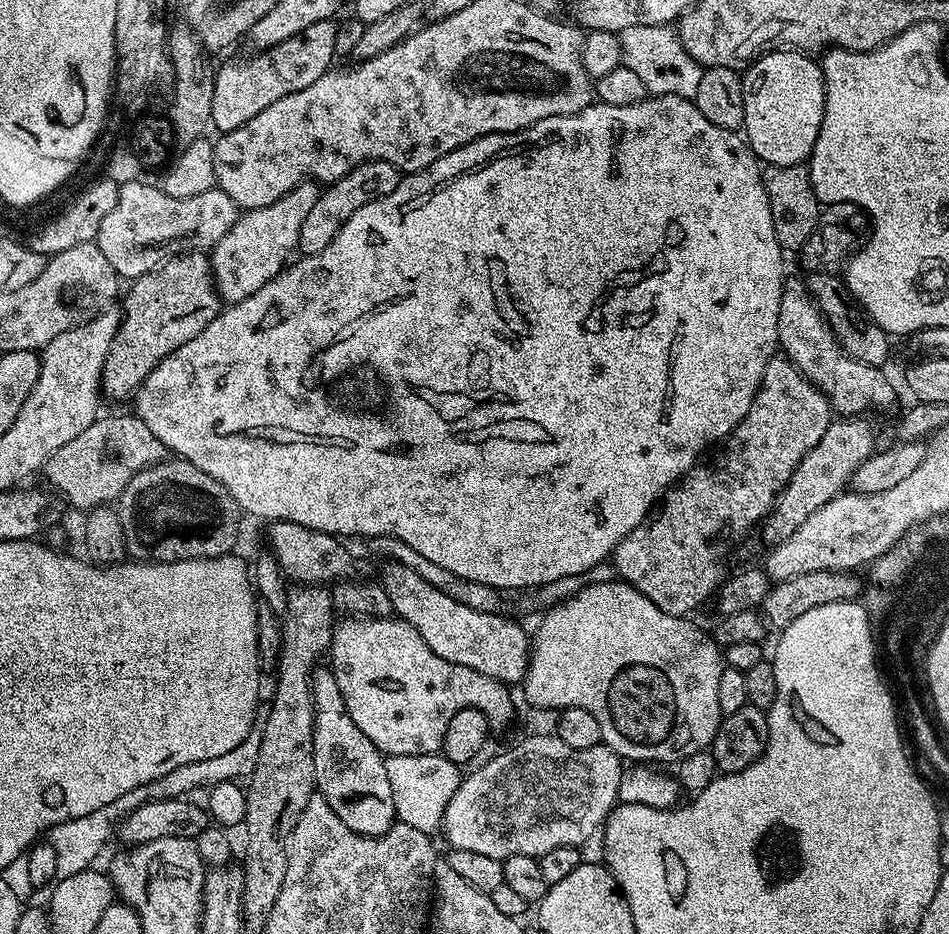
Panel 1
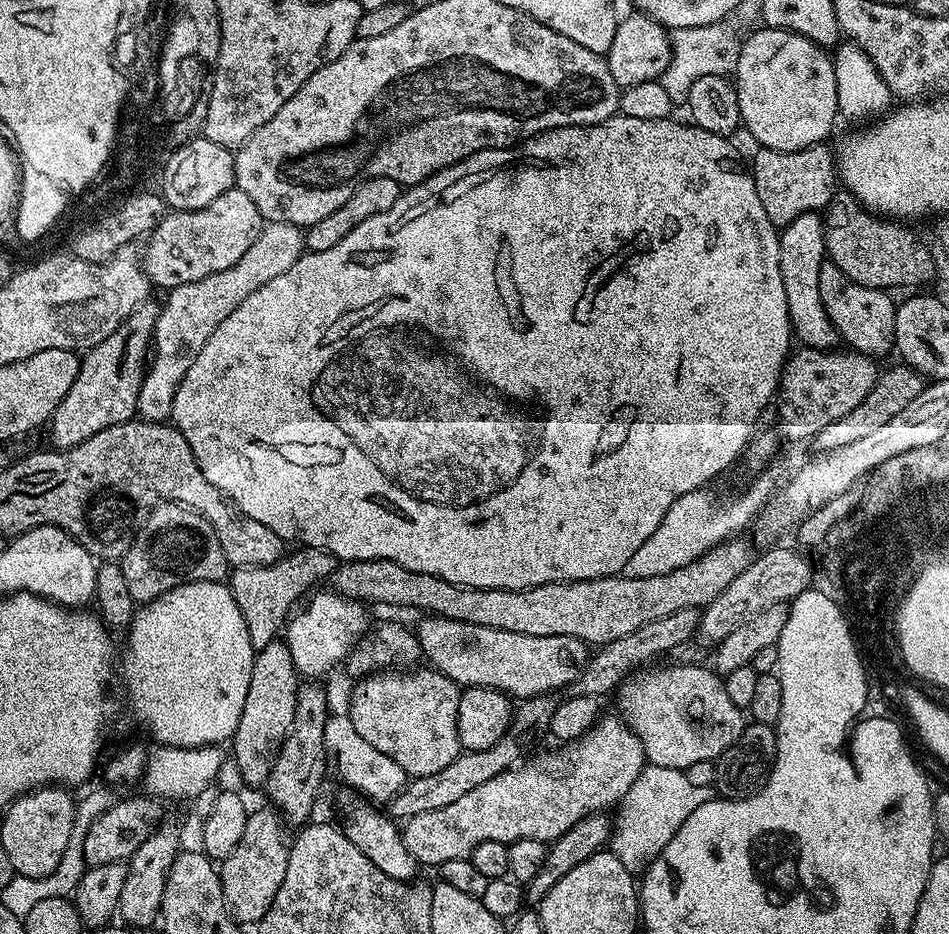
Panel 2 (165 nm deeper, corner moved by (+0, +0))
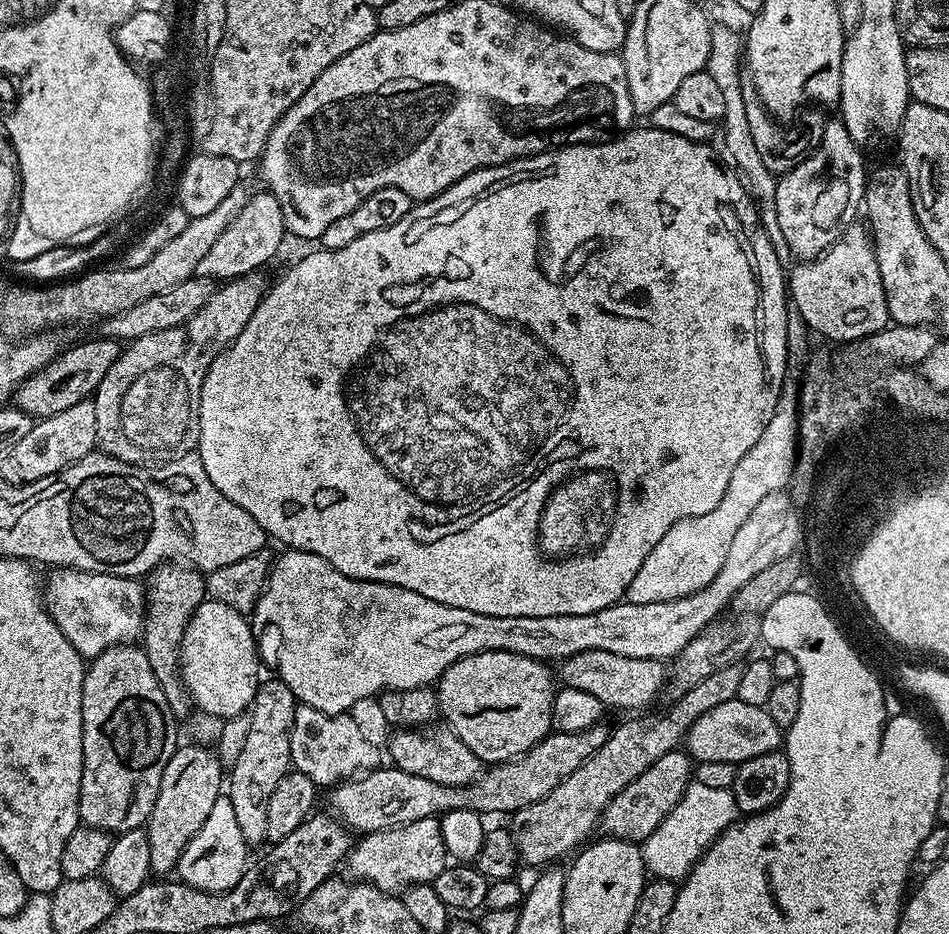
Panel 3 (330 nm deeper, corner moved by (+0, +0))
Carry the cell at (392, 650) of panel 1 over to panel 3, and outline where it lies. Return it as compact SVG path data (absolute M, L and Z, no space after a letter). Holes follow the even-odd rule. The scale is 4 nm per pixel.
M425 726L415 730L396 730L388 740L388 752L392 755L391 763L395 767L406 770L406 774L414 774L421 778L428 778L431 782L440 782L445 786L464 786L471 783L482 772L482 761L472 753L447 726Z

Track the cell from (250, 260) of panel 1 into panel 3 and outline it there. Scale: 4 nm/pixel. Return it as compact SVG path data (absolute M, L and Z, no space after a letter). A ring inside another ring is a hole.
M259 271L237 280L225 280L213 291L212 297L184 324L178 324L168 330L158 330L142 338L131 341L121 351L118 362L106 370L106 378L97 386L92 405L94 422L98 426L96 443L99 451L118 458L127 464L141 466L159 466L170 462L176 456L187 456L200 443L198 430L198 406L202 382L218 354L246 330L246 322L254 318L254 310L262 302L266 283Z

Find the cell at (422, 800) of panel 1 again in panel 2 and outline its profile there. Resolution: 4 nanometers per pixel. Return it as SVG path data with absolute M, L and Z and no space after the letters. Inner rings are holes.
M347 714L329 715L328 721L324 724L324 742L331 767L333 769L336 767L341 782L349 784L353 793L359 794L369 801L390 802L404 789L404 785L410 779L402 770L402 766L398 766L398 762L394 762L394 758L386 758L386 754L382 754L382 750L370 746L370 742L366 742L366 738L362 738L362 734L358 734L358 730L354 730L354 722L350 722Z

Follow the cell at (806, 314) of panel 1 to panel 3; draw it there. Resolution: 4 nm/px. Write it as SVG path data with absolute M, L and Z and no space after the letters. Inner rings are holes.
M835 118L829 119L824 126L824 133L822 134L822 142L818 147L813 148L811 154L806 157L801 164L794 166L789 172L783 173L779 177L780 180L776 184L776 228L780 231L780 236L784 239L784 244L797 257L797 261L803 262L805 260L817 260L822 253L825 252L831 244L840 237L844 231L857 219L858 213L861 211L864 202L864 186L866 183L866 168L864 172L864 156L861 145L854 142L854 138L850 136L850 130L844 125L843 119Z

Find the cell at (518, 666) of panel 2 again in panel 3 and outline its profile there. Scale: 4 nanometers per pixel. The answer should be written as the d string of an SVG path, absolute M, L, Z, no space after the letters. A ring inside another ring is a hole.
M586 650L582 654L574 654L567 656L564 660L559 661L558 664L558 680L563 687L573 688L574 690L586 690L586 694L594 694L594 698L598 698L598 702L602 702L605 709L612 710L612 708L640 708L636 710L644 710L647 704L652 704L656 700L656 695L662 692L666 684L666 664L662 660L647 660L646 658L626 658L622 654L610 654L610 650Z

